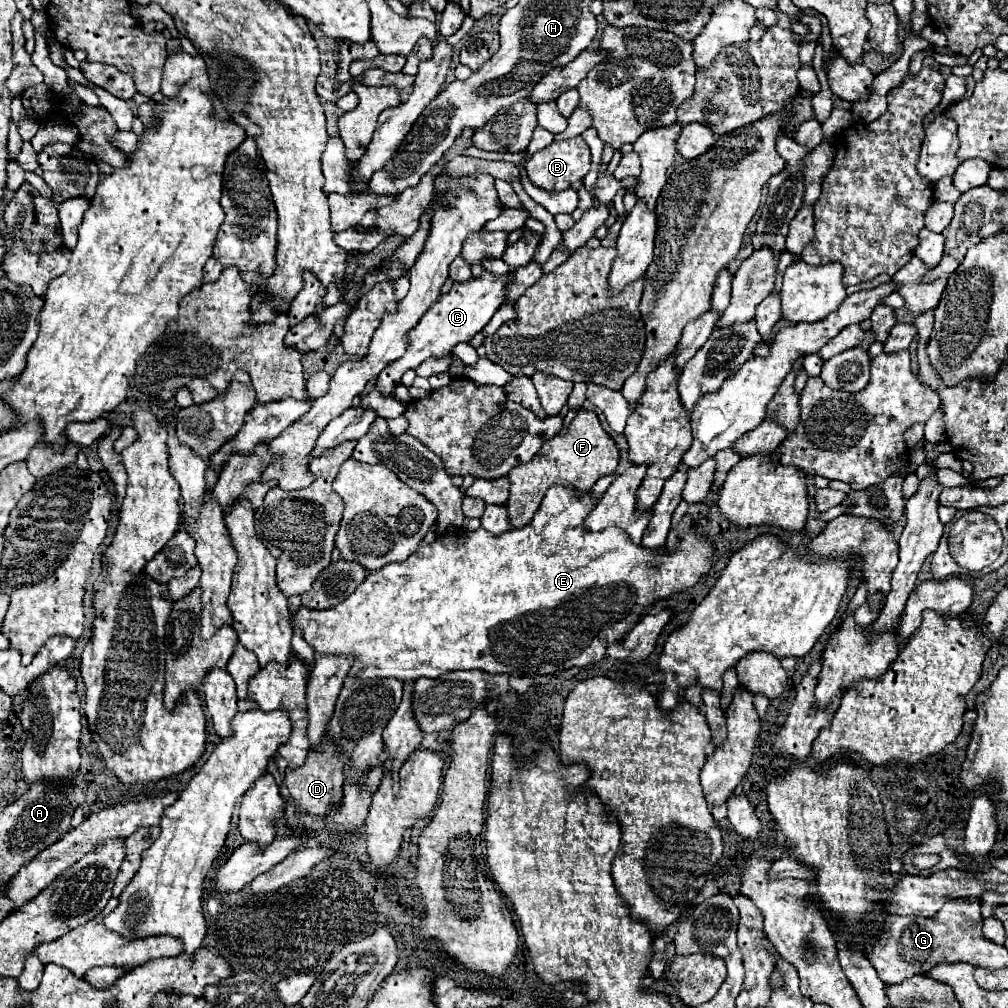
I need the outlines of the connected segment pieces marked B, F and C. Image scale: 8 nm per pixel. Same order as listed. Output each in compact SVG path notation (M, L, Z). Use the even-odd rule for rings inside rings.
M582 137L552 141L526 163L526 173L532 185L542 187L548 193L568 189L574 181L582 181L588 171L590 149Z
M578 409L576 417L572 419L572 423L568 427L570 427L568 431L558 433L552 439L548 439L540 447L540 451L532 457L532 461L518 465L516 469L510 471L510 475L508 475L510 499L506 503L506 509L508 509L508 519L510 519L512 529L518 529L518 527L524 527L530 523L530 519L536 513L536 509L540 507L542 497L548 487L552 487L556 483L568 483L574 489L574 493L584 495L592 489L592 485L600 477L614 473L620 453L618 453L616 443L602 429L596 413Z
M488 271L482 277L472 277L468 283L454 283L450 293L440 295L440 299L424 313L420 323L412 331L408 331L406 353L400 359L388 363L388 367L378 375L374 389L380 391L382 395L390 395L394 391L394 387L400 383L400 377L404 375L404 371L416 369L422 361L426 361L430 357L440 359L444 355L450 355L458 343L470 341L476 333L480 333L482 327L492 319L492 315L502 305L504 293L506 293L506 283L508 283L508 275L494 277Z

